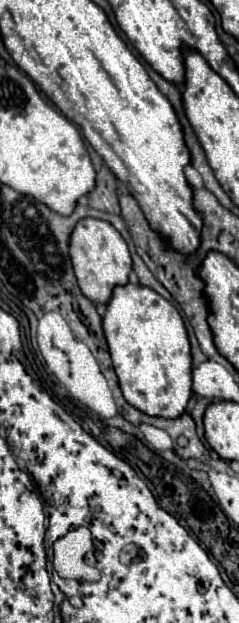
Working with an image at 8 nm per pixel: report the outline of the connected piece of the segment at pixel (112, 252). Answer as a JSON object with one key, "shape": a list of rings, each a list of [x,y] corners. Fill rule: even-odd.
{"shape":[[[81,218],[69,236],[69,256],[73,262],[79,288],[91,302],[107,304],[113,288],[129,282],[127,276],[131,272],[131,256],[129,256],[127,242],[105,220]]]}

